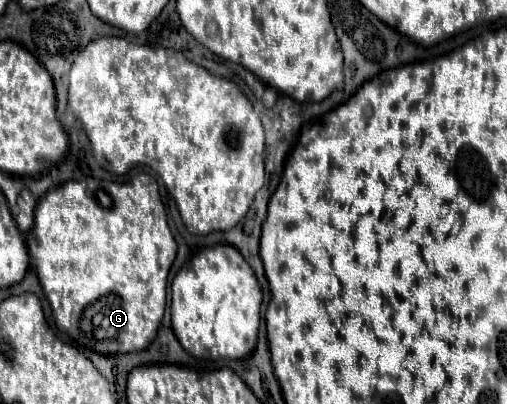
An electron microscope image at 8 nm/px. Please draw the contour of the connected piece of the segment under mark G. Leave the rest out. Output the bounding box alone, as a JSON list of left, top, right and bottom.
[25,172,177,354]

